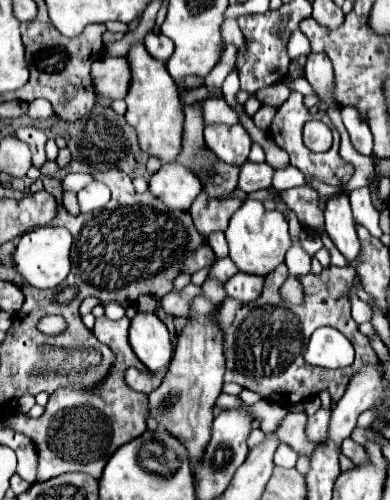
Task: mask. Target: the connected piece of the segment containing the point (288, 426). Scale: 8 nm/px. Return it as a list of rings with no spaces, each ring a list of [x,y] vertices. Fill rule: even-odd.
[[[288,413],[280,421],[280,425],[274,433],[276,433],[280,443],[288,445],[298,455],[304,455],[304,457],[310,459],[320,443],[314,443],[306,437],[306,421],[308,421],[306,413]]]

